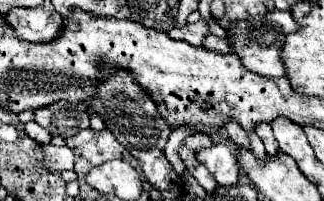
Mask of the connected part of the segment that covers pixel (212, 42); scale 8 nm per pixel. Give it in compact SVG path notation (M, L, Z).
M207 35L203 39L203 45L201 47L209 49L209 51L219 51L219 53L231 53L231 47L227 45L227 41L221 39L221 37L215 37L215 35Z

